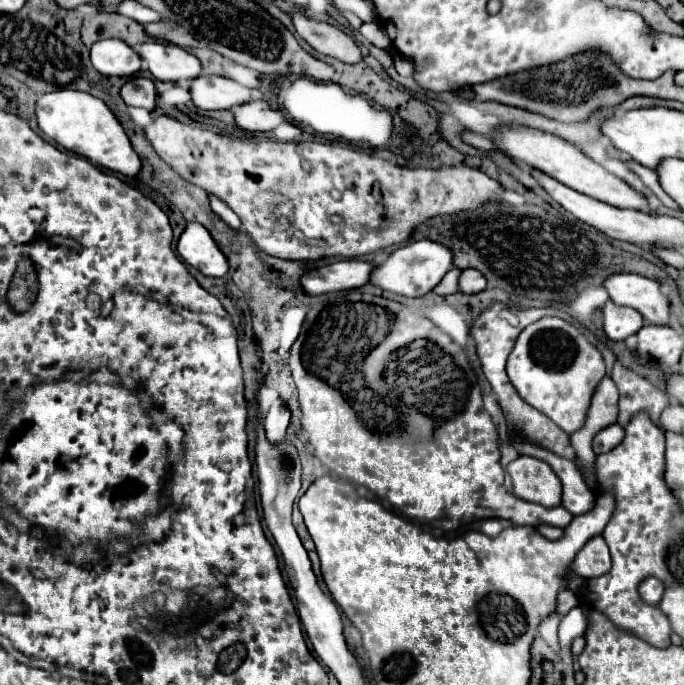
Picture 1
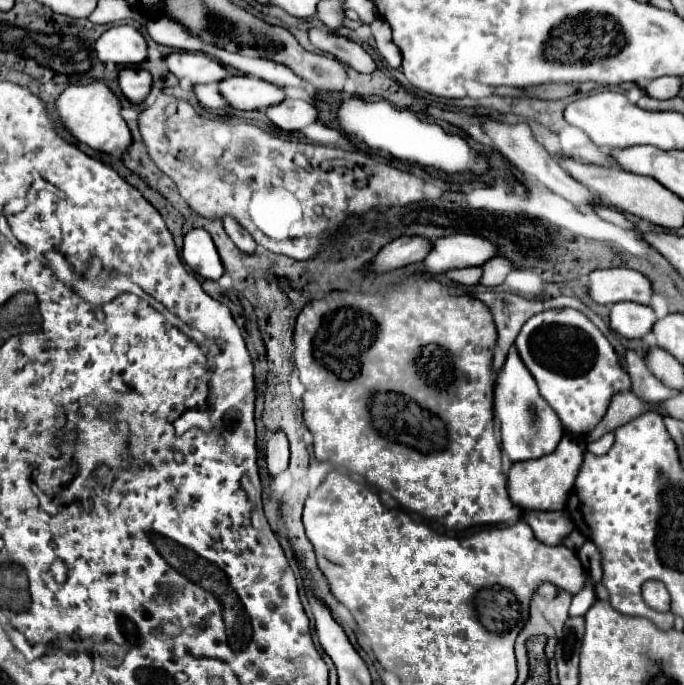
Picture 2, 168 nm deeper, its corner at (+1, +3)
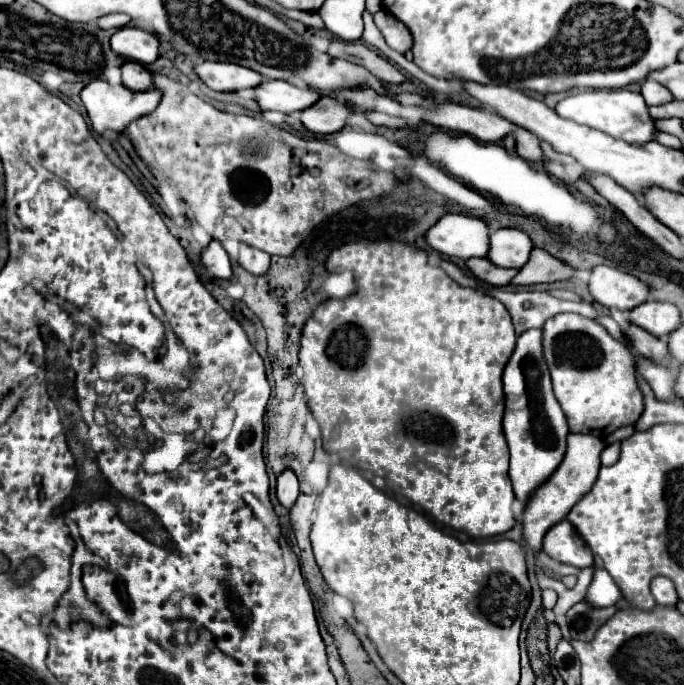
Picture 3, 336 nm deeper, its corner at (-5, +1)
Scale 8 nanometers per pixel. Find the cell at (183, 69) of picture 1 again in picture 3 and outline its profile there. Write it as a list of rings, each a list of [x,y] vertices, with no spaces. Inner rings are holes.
[[[204,60],[202,64],[196,64],[194,70],[204,80],[204,84],[208,84],[212,90],[218,90],[218,92],[236,92],[244,88],[256,88],[264,82],[262,74],[238,64],[230,64],[230,62]]]

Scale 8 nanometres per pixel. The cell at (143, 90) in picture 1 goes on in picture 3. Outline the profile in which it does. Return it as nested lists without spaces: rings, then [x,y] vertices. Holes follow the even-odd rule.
[[[124,62],[122,64],[122,84],[126,88],[132,88],[134,92],[142,92],[152,88],[152,72],[146,70],[138,62]]]

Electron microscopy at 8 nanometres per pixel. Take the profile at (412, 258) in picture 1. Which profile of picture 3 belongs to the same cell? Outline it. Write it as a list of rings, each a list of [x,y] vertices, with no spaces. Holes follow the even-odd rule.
[[[500,228],[490,236],[488,258],[504,268],[522,268],[532,252],[532,240],[518,228]]]

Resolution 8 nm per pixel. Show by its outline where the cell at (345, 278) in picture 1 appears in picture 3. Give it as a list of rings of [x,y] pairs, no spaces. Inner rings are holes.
[[[446,214],[426,234],[428,244],[454,258],[486,258],[490,226],[482,218],[466,214]]]

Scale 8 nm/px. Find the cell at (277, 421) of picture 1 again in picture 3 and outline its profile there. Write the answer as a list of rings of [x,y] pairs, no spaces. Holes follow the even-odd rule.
[[[284,470],[280,476],[278,476],[278,488],[276,488],[276,496],[280,500],[280,504],[284,508],[292,508],[296,504],[296,498],[298,498],[298,480],[294,476],[292,470]]]

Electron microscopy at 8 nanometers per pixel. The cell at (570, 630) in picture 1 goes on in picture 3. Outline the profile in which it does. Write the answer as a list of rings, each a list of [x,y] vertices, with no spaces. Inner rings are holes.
[[[596,568],[596,576],[588,588],[586,600],[596,606],[596,608],[604,608],[604,606],[614,606],[618,600],[622,600],[622,592],[616,586],[616,582],[612,580],[612,576],[606,570]]]

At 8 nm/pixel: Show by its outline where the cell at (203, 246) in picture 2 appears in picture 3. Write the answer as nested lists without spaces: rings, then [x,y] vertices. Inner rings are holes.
[[[212,240],[208,244],[208,248],[202,252],[202,264],[206,266],[206,270],[220,278],[220,280],[228,280],[232,276],[232,262],[230,262],[230,256],[228,252],[222,248],[220,242]]]

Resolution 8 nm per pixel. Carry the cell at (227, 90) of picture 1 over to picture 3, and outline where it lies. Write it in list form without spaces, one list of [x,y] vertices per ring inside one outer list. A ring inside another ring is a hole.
[[[266,80],[260,88],[254,88],[254,94],[262,110],[278,110],[284,114],[306,110],[320,100],[320,92],[312,92],[312,88],[298,88],[284,80]]]

